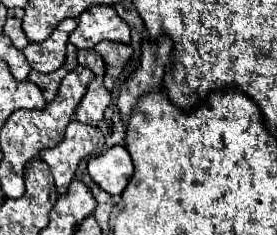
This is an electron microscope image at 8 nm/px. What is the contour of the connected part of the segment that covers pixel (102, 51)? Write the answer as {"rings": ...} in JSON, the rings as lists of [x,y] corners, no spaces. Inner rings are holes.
{"rings":[[[103,41],[103,43],[95,45],[95,51],[105,61],[105,69],[107,69],[107,73],[105,73],[105,87],[113,89],[115,81],[119,79],[123,69],[129,65],[129,61],[133,57],[133,49],[131,49],[131,45],[125,45],[125,43]]]}

